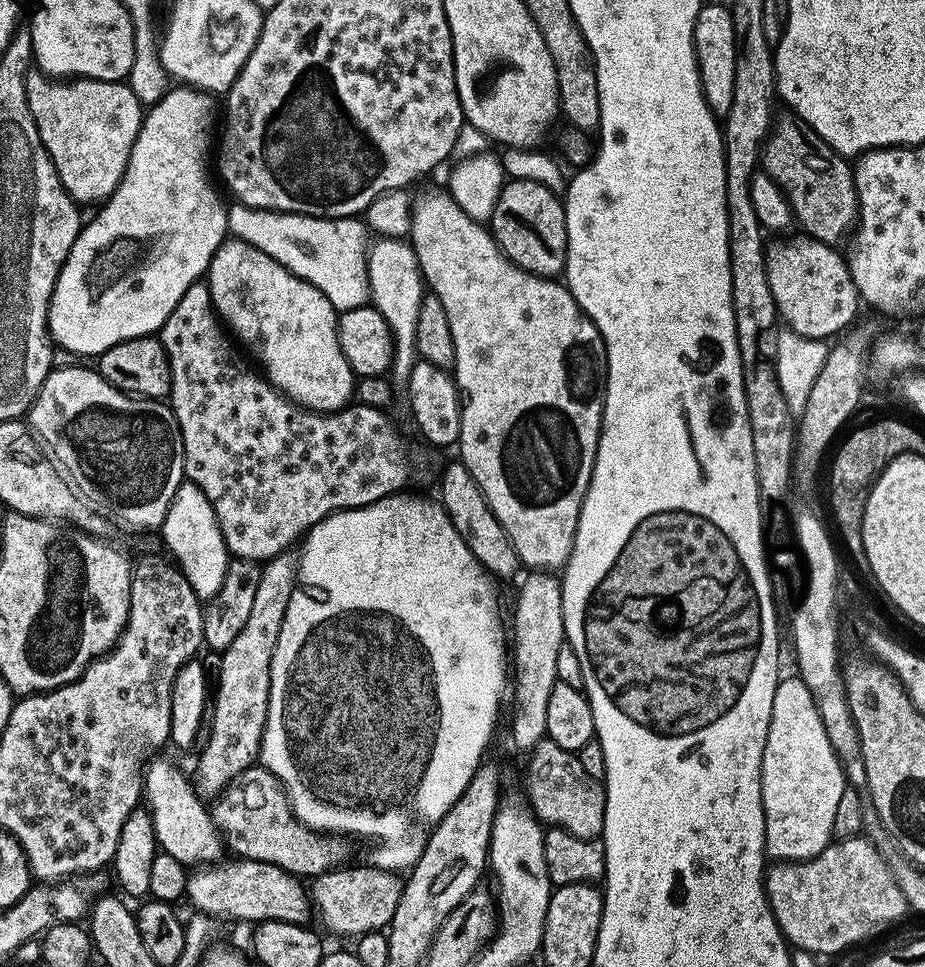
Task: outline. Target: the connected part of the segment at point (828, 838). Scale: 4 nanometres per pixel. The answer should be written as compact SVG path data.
M792 674L792 677L781 679L780 685L774 690L774 710L770 714L770 726L768 727L768 737L766 738L766 750L762 758L762 770L760 771L760 781L762 782L762 802L764 803L764 846L767 855L776 862L795 862L798 860L809 860L818 854L827 844L832 843L834 837L834 814L837 813L838 802L841 801L842 792L846 785L844 767L841 764L837 749L832 749L832 740L828 737L828 728L825 717L820 716L815 708L814 698L811 697L810 690L806 688L800 677Z

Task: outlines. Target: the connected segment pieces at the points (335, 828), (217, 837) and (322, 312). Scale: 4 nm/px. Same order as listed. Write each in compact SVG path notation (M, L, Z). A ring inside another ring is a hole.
M404 495L387 496L370 506L334 512L324 520L319 520L303 537L304 549L298 552L299 583L292 592L290 606L286 606L286 618L282 618L278 646L274 646L274 658L270 666L270 702L258 757L259 763L279 778L284 791L288 793L293 814L306 827L321 834L349 832L352 836L384 840L384 844L373 850L371 863L397 874L416 865L416 859L420 857L425 845L425 837L414 832L416 823L437 825L458 802L472 775L485 759L484 747L492 740L496 715L500 712L500 695L506 692L506 628L504 630L500 625L500 604L492 589L493 581L486 575L478 558L470 554L470 546L462 542L458 530L454 530L454 522L450 522L445 514L443 504L435 499L415 500L412 496Z
M156 760L152 765L149 763L142 775L142 796L152 814L157 845L185 866L203 866L219 861L222 856L222 837L193 781L189 777L187 780L168 760Z
M235 238L225 239L212 256L206 283L221 321L234 336L236 331L237 341L245 340L256 350L264 363L267 379L289 400L312 412L339 412L353 399L358 380L342 354L342 346L338 346L336 307L328 301L326 294L322 294L322 290L298 278L286 270L286 266L274 262L274 258L262 254L262 250Z

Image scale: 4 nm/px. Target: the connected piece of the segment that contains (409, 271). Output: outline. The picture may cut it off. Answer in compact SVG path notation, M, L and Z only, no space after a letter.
M376 238L371 241L368 250L368 294L371 307L380 311L392 331L394 354L390 369L391 379L397 385L407 385L412 367L418 359L418 310L426 295L424 278L420 275L420 263L407 239Z

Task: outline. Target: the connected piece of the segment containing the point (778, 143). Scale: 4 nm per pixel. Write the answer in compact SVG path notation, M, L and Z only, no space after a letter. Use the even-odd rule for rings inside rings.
M795 114L787 115L775 121L774 130L764 141L762 171L781 188L792 207L795 223L800 223L811 239L839 245L839 240L847 237L858 223L860 200L852 177L853 165L822 142L805 120Z

